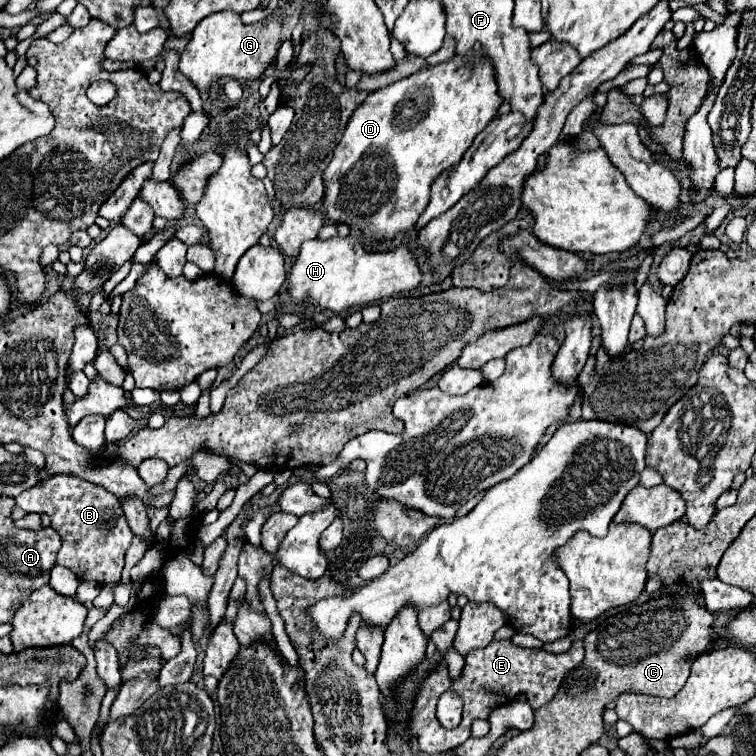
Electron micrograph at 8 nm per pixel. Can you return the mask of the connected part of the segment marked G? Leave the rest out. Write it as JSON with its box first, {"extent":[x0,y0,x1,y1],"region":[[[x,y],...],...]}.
{"extent":[178,11,282,91],"region":[[[234,11],[208,15],[192,31],[192,39],[182,51],[178,68],[200,91],[208,91],[212,83],[222,79],[222,75],[234,75],[234,79],[240,81],[254,81],[276,59],[276,51],[282,43],[280,31],[282,27],[274,17],[244,25],[240,21],[240,15]]]}

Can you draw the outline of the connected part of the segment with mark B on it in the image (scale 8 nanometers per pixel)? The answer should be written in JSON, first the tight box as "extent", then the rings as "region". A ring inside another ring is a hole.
{"extent":[16,475,132,585],"region":[[[52,475],[20,493],[16,505],[24,511],[50,515],[52,527],[56,527],[62,537],[62,547],[56,559],[58,565],[68,567],[84,581],[96,581],[100,585],[120,581],[124,553],[132,541],[132,531],[114,493],[108,493],[102,485],[82,481],[76,475]]]}

